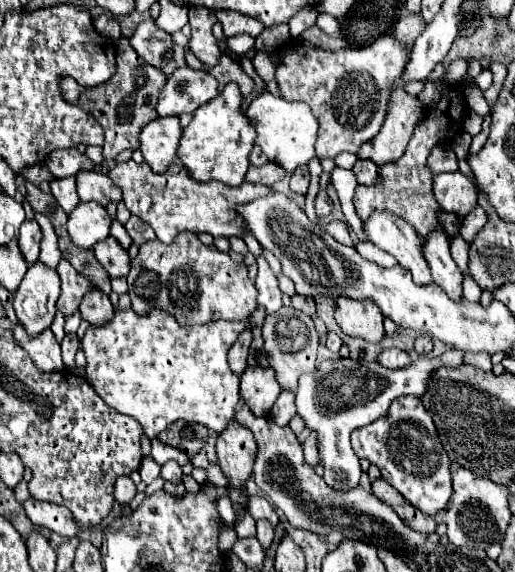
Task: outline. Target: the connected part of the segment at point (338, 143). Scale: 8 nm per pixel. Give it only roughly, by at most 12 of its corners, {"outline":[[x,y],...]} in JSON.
{"outline":[[392,37],[326,51],[290,41],[280,97],[320,123],[318,159],[378,133],[408,63]]}

